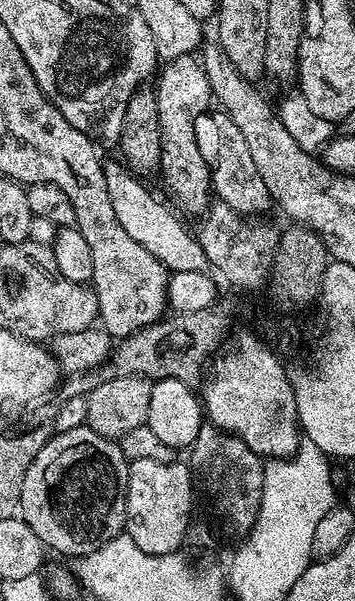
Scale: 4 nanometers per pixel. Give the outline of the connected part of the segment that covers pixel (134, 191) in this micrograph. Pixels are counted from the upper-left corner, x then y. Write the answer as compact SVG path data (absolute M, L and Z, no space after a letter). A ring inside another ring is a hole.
M107 159L103 163L104 182L108 182L108 198L112 202L112 211L116 213L116 222L124 226L128 238L140 242L140 246L144 246L144 250L148 250L148 254L152 254L152 258L159 260L171 273L206 272L208 261L197 235L182 228L181 222L170 213L171 205L161 204L125 163L115 160Z

